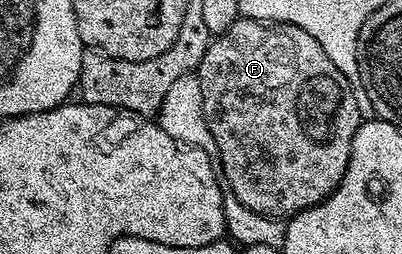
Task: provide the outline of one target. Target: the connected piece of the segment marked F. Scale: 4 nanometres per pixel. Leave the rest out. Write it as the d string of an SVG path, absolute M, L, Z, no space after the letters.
M243 17L236 19L234 25L230 25L230 29L226 29L209 42L206 57L202 57L198 68L199 75L198 94L202 97L204 120L214 137L214 145L218 145L219 159L222 161L223 182L226 184L227 190L232 191L234 197L238 197L238 201L242 201L242 205L246 205L246 209L264 216L265 219L287 220L298 214L299 211L318 205L338 189L338 185L346 173L346 165L350 161L354 133L358 133L362 122L362 108L354 97L354 84L340 72L338 65L334 65L334 61L330 61L330 57L326 57L322 45L318 45L318 41L314 37L310 37L310 33L306 33L306 29L298 29L289 23L261 23L258 19Z

